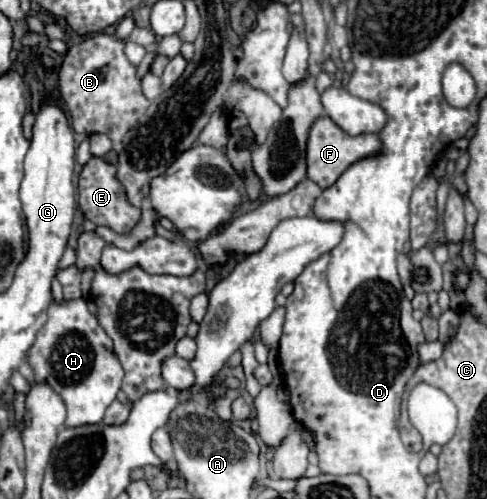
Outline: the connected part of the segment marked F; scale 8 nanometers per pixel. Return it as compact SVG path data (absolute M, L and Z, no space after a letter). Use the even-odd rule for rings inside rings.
M319 117L313 125L311 125L311 135L307 139L307 177L311 181L315 181L321 189L331 187L339 175L355 161L375 155L379 153L381 145L379 145L379 137L377 135L357 135L357 137L349 137L345 135L329 117Z

